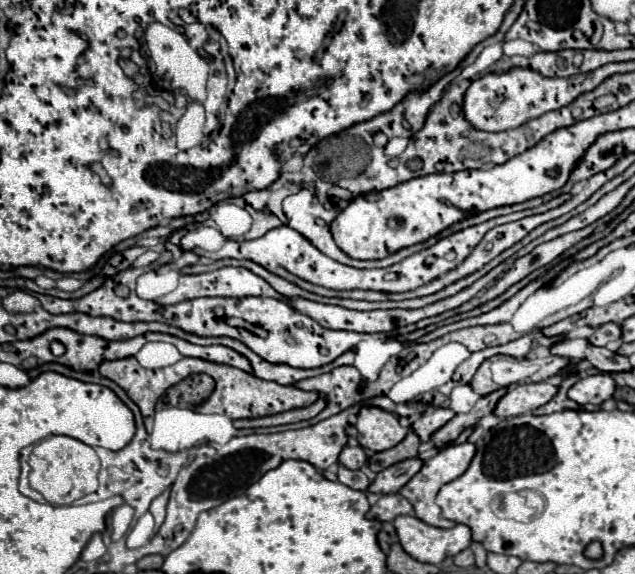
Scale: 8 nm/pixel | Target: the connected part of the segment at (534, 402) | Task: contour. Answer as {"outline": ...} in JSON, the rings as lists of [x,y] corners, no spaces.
{"outline":[[[549,381],[527,383],[527,385],[511,385],[509,393],[497,403],[497,417],[517,417],[533,411],[545,403],[549,403],[557,395],[559,387]]]}

